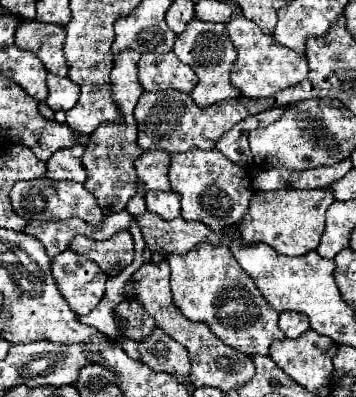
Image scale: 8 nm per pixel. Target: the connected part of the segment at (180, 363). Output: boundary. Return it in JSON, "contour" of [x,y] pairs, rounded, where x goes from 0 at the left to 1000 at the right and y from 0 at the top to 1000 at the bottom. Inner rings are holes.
{"contour":[[[433,826],[421,846],[388,861],[388,887],[399,912],[416,917],[433,937],[466,937],[483,947],[534,942],[534,902],[522,877],[466,846],[466,836],[449,826]]]}

